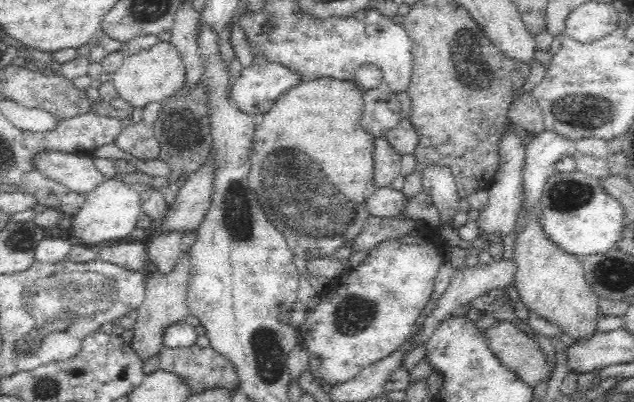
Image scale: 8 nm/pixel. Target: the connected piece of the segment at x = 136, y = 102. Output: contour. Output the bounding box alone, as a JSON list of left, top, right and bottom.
[112,41,186,108]

